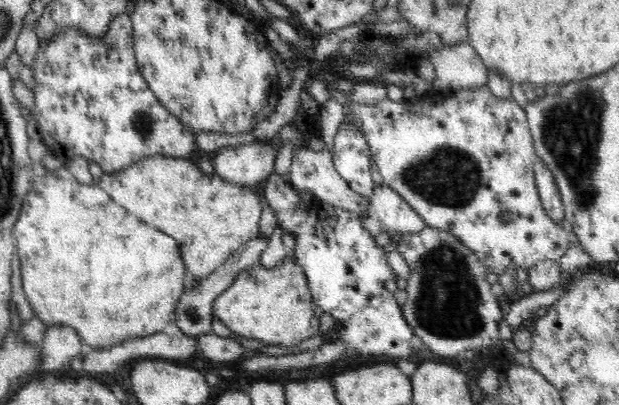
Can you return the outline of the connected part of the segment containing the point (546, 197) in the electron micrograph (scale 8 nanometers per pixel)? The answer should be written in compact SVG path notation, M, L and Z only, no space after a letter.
M543 161L535 163L533 172L535 173L535 185L537 185L537 191L539 191L544 210L555 223L560 224L566 213L553 173Z

